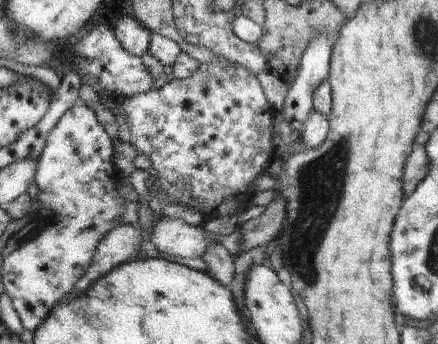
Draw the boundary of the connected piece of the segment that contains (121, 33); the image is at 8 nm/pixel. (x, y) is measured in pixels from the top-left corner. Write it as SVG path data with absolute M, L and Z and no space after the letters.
M122 16L113 32L128 53L141 58L148 51L152 33L133 16Z

